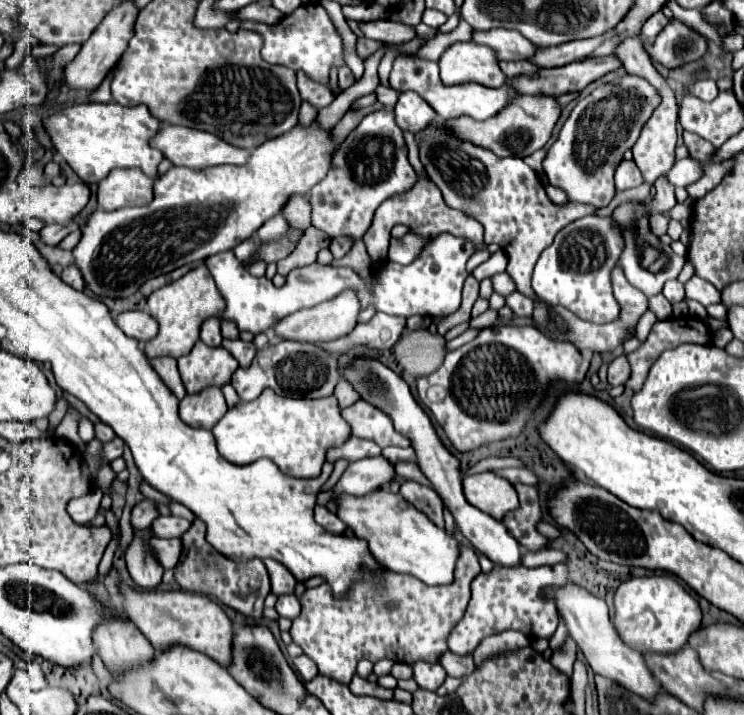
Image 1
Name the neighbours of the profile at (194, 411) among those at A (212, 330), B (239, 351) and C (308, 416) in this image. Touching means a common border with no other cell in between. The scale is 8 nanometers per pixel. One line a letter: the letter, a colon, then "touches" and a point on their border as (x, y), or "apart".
A: apart
B: apart
C: touches (219, 420)

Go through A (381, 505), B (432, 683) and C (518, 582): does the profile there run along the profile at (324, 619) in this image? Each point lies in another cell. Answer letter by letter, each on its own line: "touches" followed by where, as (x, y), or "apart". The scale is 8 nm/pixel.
A: touches (421, 579)
B: touches (425, 661)
C: touches (465, 610)

